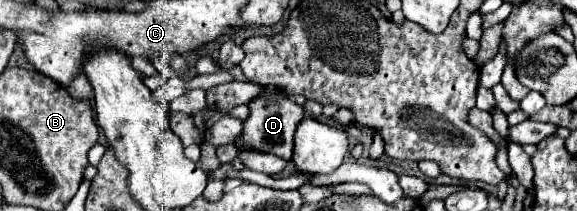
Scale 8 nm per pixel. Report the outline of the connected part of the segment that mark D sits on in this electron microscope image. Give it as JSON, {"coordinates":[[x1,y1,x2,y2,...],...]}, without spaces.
{"coordinates":[[268,88,266,98,252,100,248,106,250,106,250,118,244,122,244,130,238,136,236,146,250,144,260,152,274,152,276,156,290,160,294,150,294,132,304,118,304,108,298,106,294,100,288,100,286,96,276,96,274,88]]}

